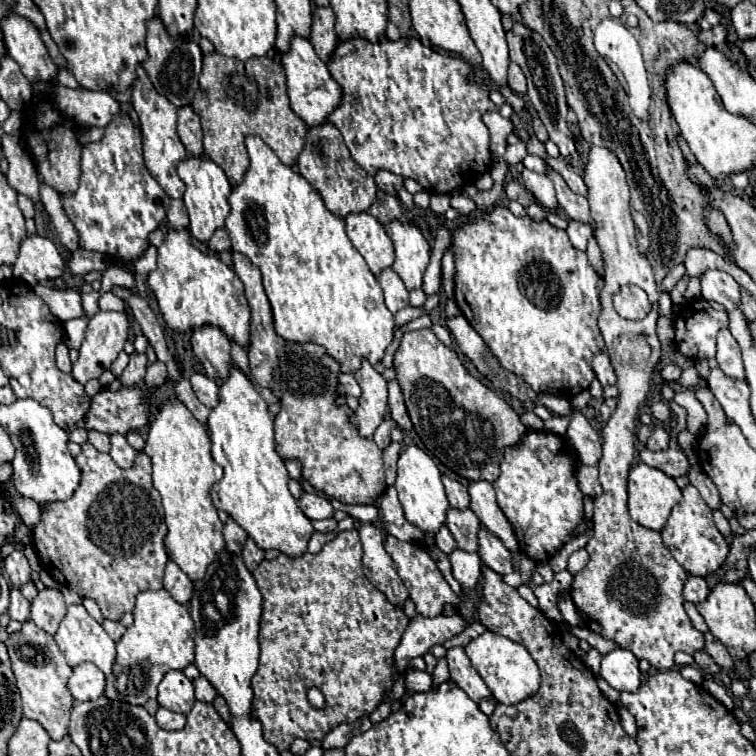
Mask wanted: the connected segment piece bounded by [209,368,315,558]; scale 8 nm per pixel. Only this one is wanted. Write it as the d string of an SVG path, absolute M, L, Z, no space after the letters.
M233 368L229 378L223 380L219 396L219 406L213 408L209 416L211 454L225 472L211 488L215 508L227 512L261 550L279 550L289 558L303 556L315 530L287 488L289 474L281 456L275 452L273 420L265 400L239 368Z

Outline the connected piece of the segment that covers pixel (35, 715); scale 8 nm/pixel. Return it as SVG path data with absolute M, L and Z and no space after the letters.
M31 620L23 624L23 628L15 634L9 634L5 642L11 658L11 668L17 678L17 688L23 700L23 714L31 720L37 720L53 740L59 740L67 734L69 726L69 710L73 706L73 696L67 690L67 678L71 676L71 668L65 662L63 652L57 642L37 628Z

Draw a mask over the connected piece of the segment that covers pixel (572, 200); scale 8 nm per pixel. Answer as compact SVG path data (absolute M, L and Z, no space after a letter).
M553 168L547 170L547 176L551 178L553 186L555 186L555 192L557 192L557 200L559 200L559 206L563 212L567 212L569 218L573 220L579 220L579 222L589 222L593 226L593 220L589 216L589 204L587 204L587 198L585 196L577 196L569 190L569 186L565 184L565 180L561 178L559 172L555 172Z

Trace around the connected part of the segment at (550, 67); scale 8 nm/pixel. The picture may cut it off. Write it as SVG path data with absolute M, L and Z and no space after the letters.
M515 22L511 32L507 32L507 44L509 44L509 58L515 64L519 64L519 68L523 70L523 74L527 78L527 88L529 88L527 96L529 96L533 108L537 112L567 112L563 80L559 76L555 56L549 50L549 46L545 44L545 40L537 32L533 32L527 26Z

